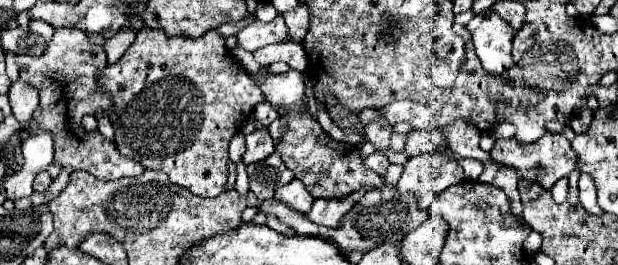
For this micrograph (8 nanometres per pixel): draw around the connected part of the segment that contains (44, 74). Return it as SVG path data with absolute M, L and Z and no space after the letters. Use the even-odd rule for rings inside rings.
M57 28L41 58L29 58L29 64L25 64L25 56L17 56L17 66L19 66L21 80L25 80L27 84L31 84L39 90L41 102L39 102L39 108L37 108L33 120L39 122L39 132L47 130L53 134L55 162L59 166L69 168L69 170L89 170L89 174L97 176L99 180L119 180L125 176L141 176L141 172L145 172L145 168L139 162L133 162L131 158L121 156L119 150L115 148L115 144L107 142L97 130L83 132L83 128L81 128L81 116L85 116L85 114L95 116L99 110L109 110L113 104L111 94L107 94L105 90L99 88L99 74L107 66L105 50L101 46L91 44L85 32L81 32L77 28Z

